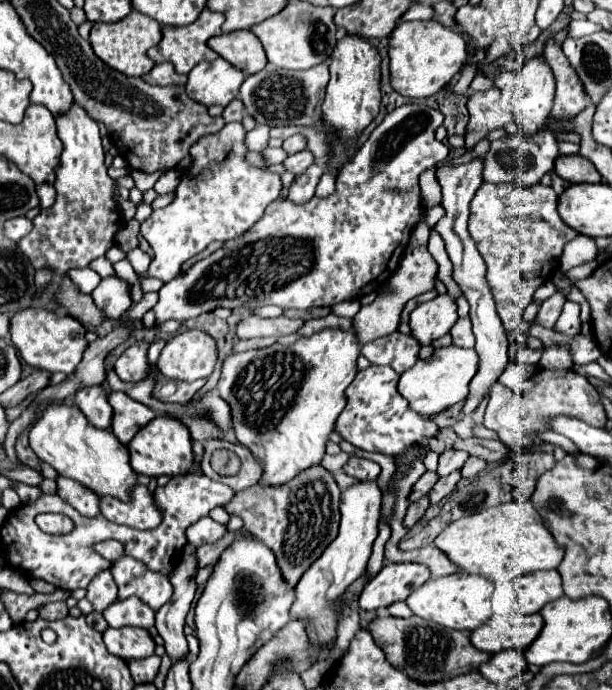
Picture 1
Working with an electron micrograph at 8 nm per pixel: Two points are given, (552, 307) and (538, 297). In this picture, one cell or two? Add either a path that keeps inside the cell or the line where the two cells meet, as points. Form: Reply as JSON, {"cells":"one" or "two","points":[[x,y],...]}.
{"cells":"two","points":[[541,305],[549,297],[555,294],[557,292],[557,289]]}

